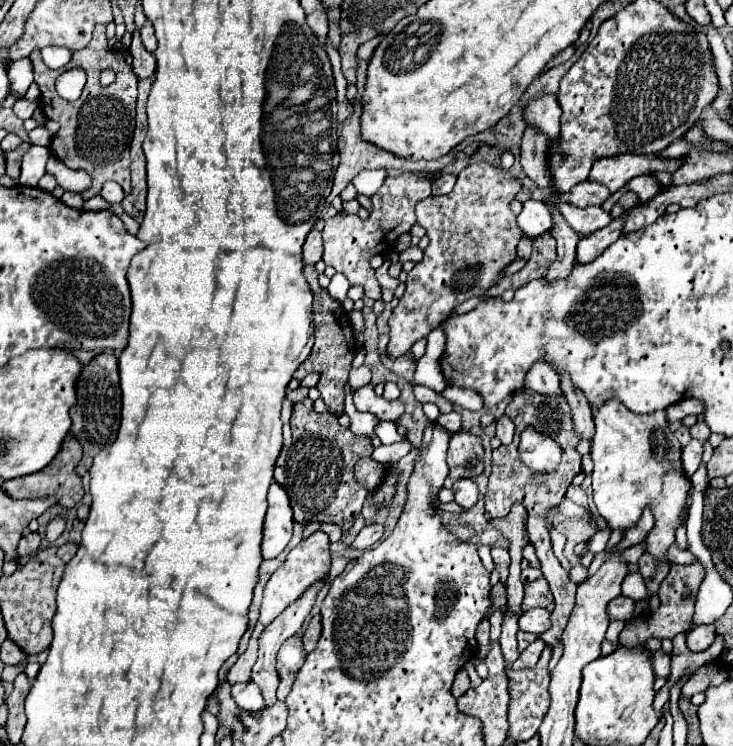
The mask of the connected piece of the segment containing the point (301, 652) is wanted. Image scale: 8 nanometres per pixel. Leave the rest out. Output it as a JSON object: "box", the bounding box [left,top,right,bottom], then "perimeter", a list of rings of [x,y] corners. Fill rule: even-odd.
{"box":[277,636,307,702],"perimeter":[[[291,636],[285,640],[283,648],[277,652],[277,674],[279,674],[279,688],[277,688],[277,698],[283,702],[285,696],[289,694],[295,676],[299,668],[303,666],[307,658],[307,652],[303,648],[303,642],[297,636]]]}

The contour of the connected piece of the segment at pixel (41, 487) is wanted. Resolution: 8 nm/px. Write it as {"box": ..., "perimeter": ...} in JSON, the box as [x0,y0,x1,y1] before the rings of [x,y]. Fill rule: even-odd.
{"box":[1,436,83,508],"perimeter":[[[71,436],[65,438],[65,444],[61,446],[61,452],[49,462],[49,466],[45,466],[41,472],[37,474],[29,474],[29,476],[21,476],[21,478],[13,478],[7,482],[1,482],[3,490],[7,496],[21,500],[21,498],[47,498],[47,496],[55,496],[59,500],[61,506],[65,508],[73,508],[81,498],[83,498],[83,484],[81,484],[81,476],[77,476],[75,466],[81,460],[81,444]]]}

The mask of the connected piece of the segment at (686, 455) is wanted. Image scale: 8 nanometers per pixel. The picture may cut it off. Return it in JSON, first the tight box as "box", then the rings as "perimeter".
{"box":[681,440,703,478],"perimeter":[[[691,440],[681,448],[681,464],[687,478],[691,478],[697,472],[701,464],[701,456],[703,456],[703,442],[699,440]]]}

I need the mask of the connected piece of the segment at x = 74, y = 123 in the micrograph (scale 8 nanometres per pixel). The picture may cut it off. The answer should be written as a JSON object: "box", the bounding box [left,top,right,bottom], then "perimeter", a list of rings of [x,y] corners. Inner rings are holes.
{"box":[29,24,137,200],"perimeter":[[[97,24],[93,30],[93,40],[81,50],[73,54],[71,64],[87,68],[87,84],[85,92],[75,102],[65,102],[55,90],[55,78],[59,72],[47,68],[41,60],[41,52],[31,52],[29,60],[35,70],[35,82],[41,88],[41,110],[47,118],[57,120],[61,130],[55,134],[51,142],[51,152],[69,166],[71,170],[85,170],[91,176],[91,188],[81,192],[85,200],[99,194],[103,182],[113,180],[117,182],[125,194],[131,192],[131,178],[129,178],[129,146],[135,130],[135,102],[137,102],[137,76],[133,74],[131,66],[117,58],[113,50],[109,50],[109,42],[105,36],[105,26]],[[103,68],[115,70],[117,78],[111,86],[103,88],[99,84],[99,72]]]}

